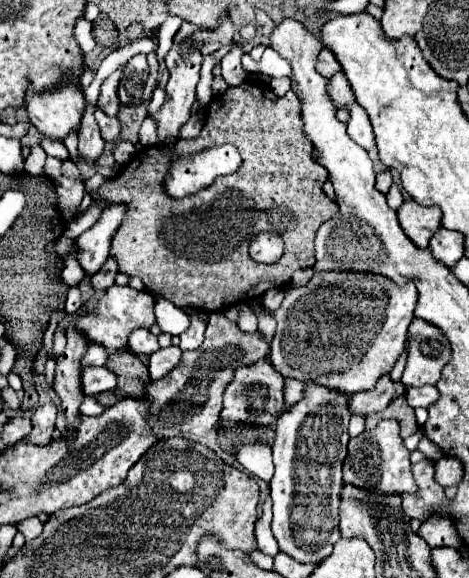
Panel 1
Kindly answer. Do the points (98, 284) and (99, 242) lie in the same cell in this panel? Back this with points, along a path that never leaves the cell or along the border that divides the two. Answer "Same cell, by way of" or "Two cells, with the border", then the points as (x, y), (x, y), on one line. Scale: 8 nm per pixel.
Two cells, with the border (90, 278), (93, 274), (96, 274), (96, 271), (100, 270), (100, 267), (103, 266), (103, 264), (107, 261), (107, 258), (109, 258), (110, 255)

